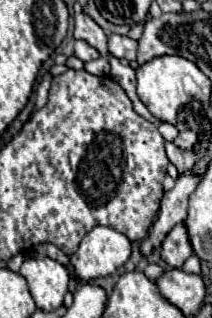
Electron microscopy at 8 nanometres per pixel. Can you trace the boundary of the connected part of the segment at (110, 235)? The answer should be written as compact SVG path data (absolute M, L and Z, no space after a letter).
M95 226L87 232L71 256L79 278L95 280L113 274L131 256L131 242L111 226Z

